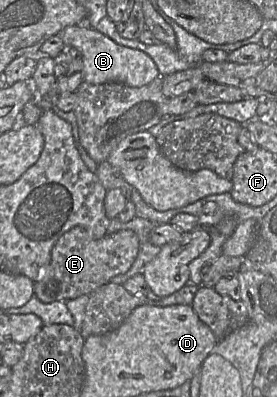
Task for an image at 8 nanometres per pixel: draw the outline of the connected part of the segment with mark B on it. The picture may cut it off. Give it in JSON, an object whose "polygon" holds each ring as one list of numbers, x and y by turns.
{"polygon":[[74,25,64,28,58,34,67,48,76,48,82,53,83,70,81,72,85,82,90,84,117,82,130,87,142,87,160,75,155,62,146,53,119,45,96,29,86,25]]}

